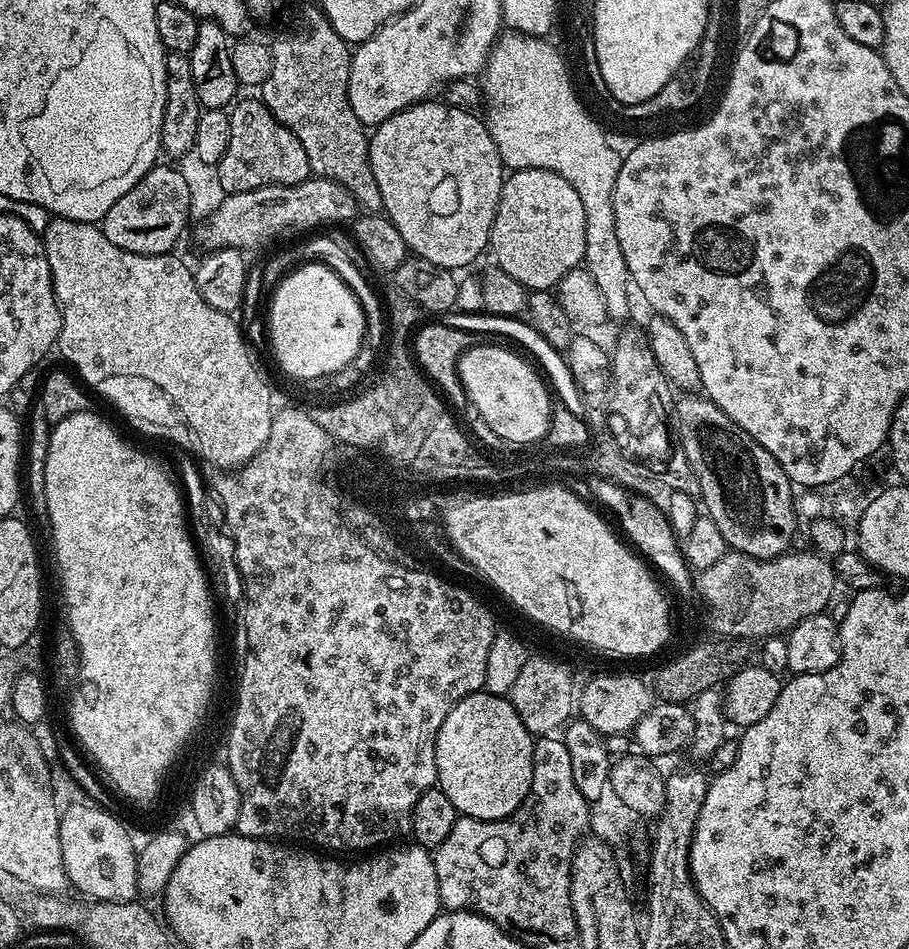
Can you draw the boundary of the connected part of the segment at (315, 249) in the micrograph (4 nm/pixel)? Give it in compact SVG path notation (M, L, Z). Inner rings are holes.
M316 234L304 244L304 264L325 264L334 274L338 274L338 278L342 278L342 282L346 282L346 286L354 294L354 298L358 298L358 306L362 306L362 314L364 315L364 343L360 345L358 351L352 353L352 360L346 362L346 366L338 368L334 374L320 377L320 381L328 384L328 388L339 388L345 394L351 393L348 384L352 384L352 380L356 380L356 376L360 376L360 372L375 369L377 367L376 357L377 351L382 350L380 345L380 337L386 333L386 308L382 303L381 293L376 293L376 288L370 281L364 277L366 274L364 268L354 266L354 262L350 262L350 258L346 258L346 254L342 254L342 246L338 246L338 242L331 235L320 236L324 234Z

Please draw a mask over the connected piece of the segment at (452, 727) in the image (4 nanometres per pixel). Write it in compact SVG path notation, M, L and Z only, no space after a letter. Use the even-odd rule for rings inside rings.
M478 691L462 698L446 714L436 739L436 783L450 798L460 816L475 820L501 820L526 798L532 781L532 746L534 737L526 730L522 718L514 710L511 699Z

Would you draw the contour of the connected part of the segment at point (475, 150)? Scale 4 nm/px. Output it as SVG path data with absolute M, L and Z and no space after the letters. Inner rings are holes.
M429 98L419 104L412 104L409 108L404 108L375 125L368 141L368 157L370 158L370 170L374 170L374 178L378 182L378 194L382 194L383 215L387 216L388 221L396 227L398 234L402 234L402 242L406 242L409 253L413 257L426 259L435 266L459 270L458 268L464 268L467 264L474 263L483 252L485 255L486 249L489 247L488 239L494 226L494 214L498 210L502 186L506 179L506 169L494 146L494 138L488 132L487 123L481 117L479 120L475 111L467 108L452 108L443 102L435 104L434 101L435 99Z

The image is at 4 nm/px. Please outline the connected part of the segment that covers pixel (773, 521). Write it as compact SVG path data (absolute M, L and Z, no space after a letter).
M684 394L679 398L676 408L674 404L674 436L698 478L703 511L714 518L729 549L759 560L789 551L798 525L792 501L794 485L782 466L707 396Z

